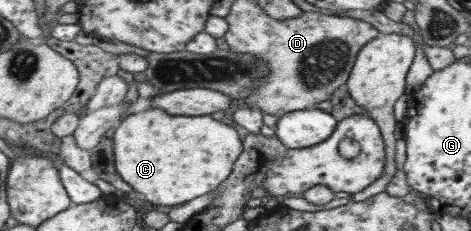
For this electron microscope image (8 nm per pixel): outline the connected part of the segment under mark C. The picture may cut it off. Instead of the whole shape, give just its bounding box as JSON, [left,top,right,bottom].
[113,108,242,205]

